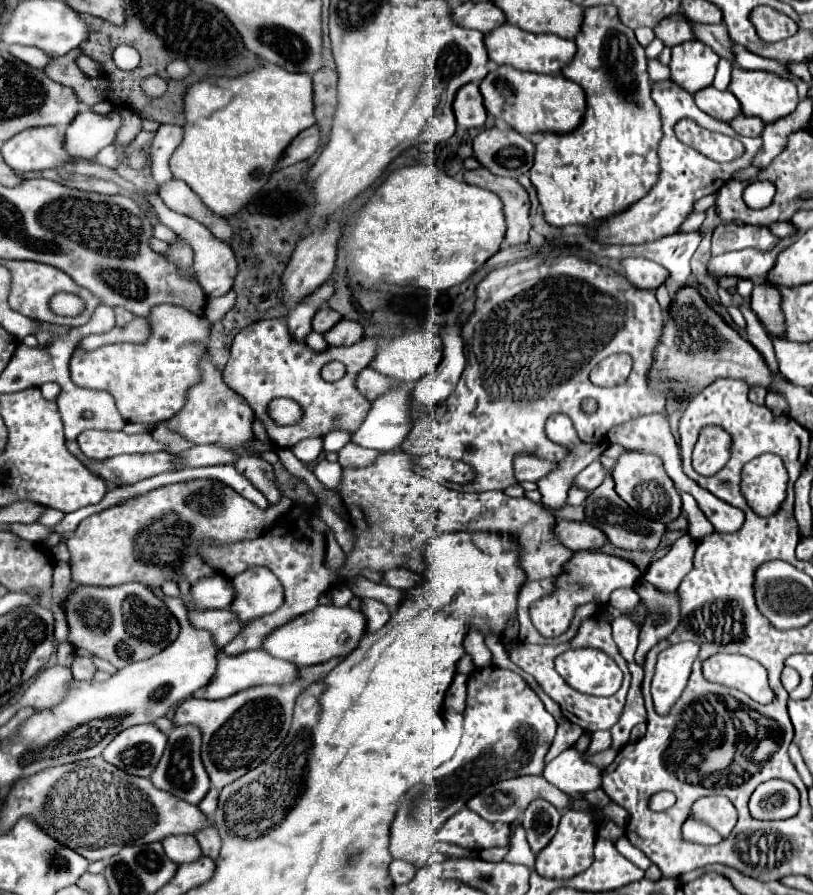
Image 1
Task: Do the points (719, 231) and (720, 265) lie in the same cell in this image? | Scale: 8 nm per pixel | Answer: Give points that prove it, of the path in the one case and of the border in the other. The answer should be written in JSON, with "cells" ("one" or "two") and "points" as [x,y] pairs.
{"cells":"two","points":[[712,257],[727,254],[736,250],[743,250],[744,248],[757,248],[759,251],[771,251],[773,247],[775,247],[779,242],[779,239]]}

